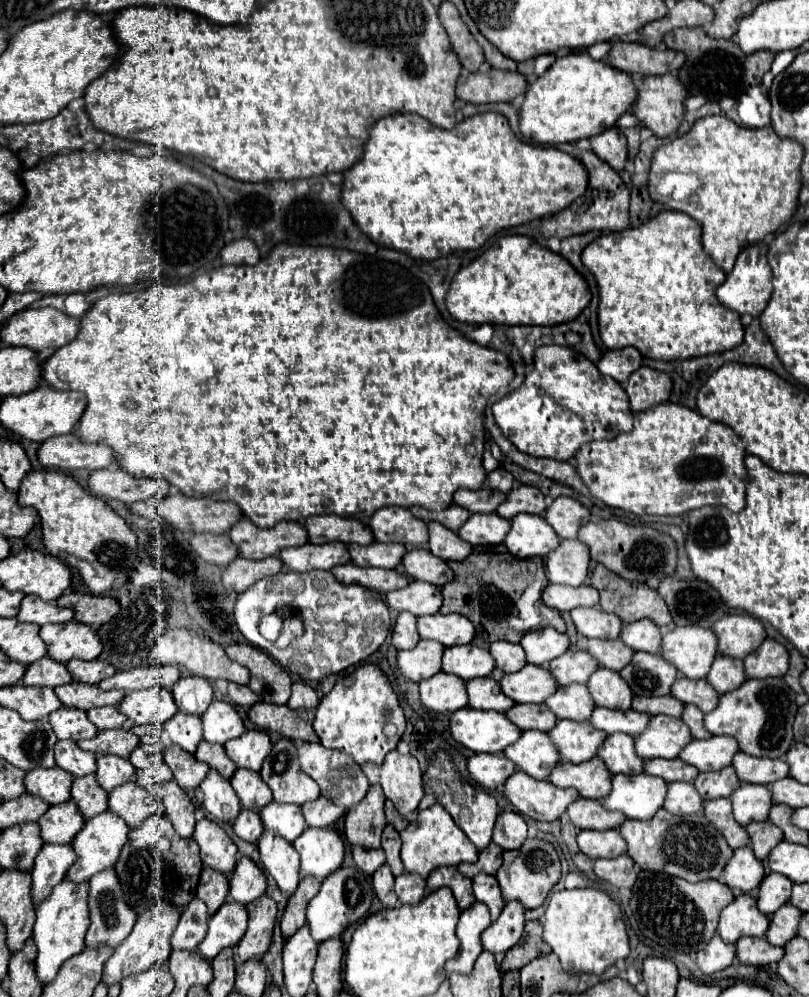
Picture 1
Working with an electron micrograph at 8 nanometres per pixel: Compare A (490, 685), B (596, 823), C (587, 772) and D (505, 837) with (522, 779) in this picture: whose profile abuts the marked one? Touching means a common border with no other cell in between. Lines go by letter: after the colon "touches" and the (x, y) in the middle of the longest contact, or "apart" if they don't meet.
A: apart
B: touches (571, 804)
C: touches (564, 787)
D: touches (519, 813)

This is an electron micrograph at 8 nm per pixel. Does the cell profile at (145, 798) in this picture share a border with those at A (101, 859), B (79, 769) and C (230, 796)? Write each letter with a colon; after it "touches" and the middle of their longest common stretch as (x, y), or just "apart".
A: touches (120, 817)
B: apart
C: apart

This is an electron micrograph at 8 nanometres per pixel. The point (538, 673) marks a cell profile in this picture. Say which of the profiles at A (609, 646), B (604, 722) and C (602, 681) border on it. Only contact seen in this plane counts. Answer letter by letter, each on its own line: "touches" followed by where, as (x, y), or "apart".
A: apart
B: apart
C: apart

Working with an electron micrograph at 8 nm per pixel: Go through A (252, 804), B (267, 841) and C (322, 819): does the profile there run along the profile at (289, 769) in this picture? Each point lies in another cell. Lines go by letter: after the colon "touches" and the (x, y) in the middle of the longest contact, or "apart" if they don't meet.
A: touches (266, 783)
B: apart
C: touches (311, 800)

